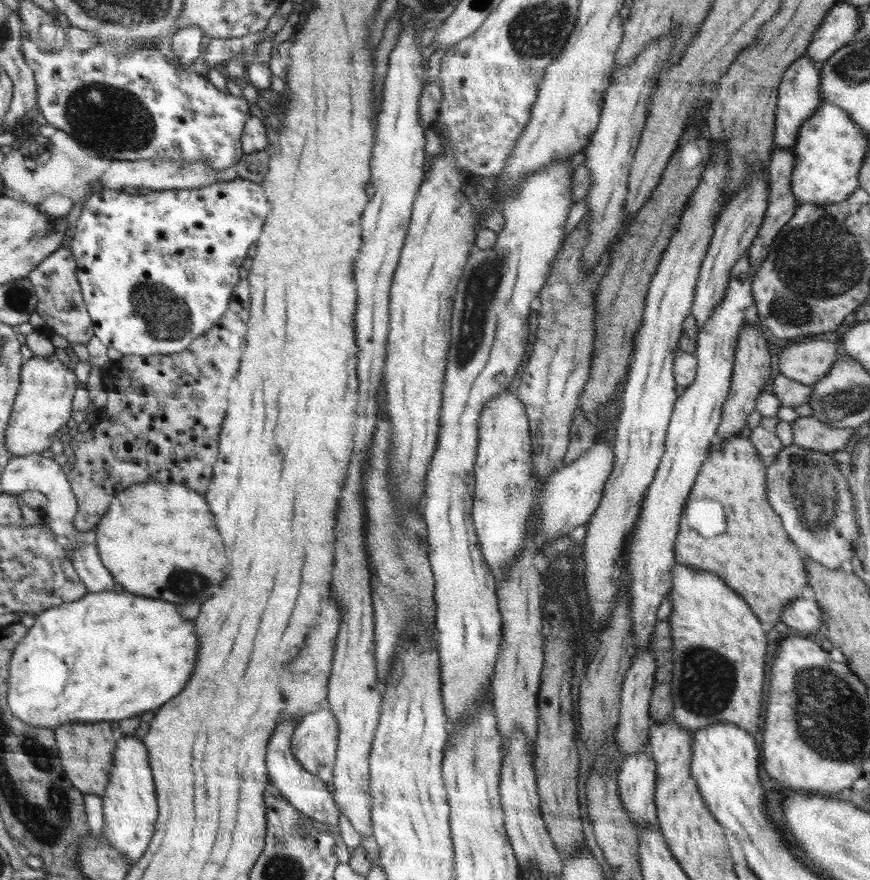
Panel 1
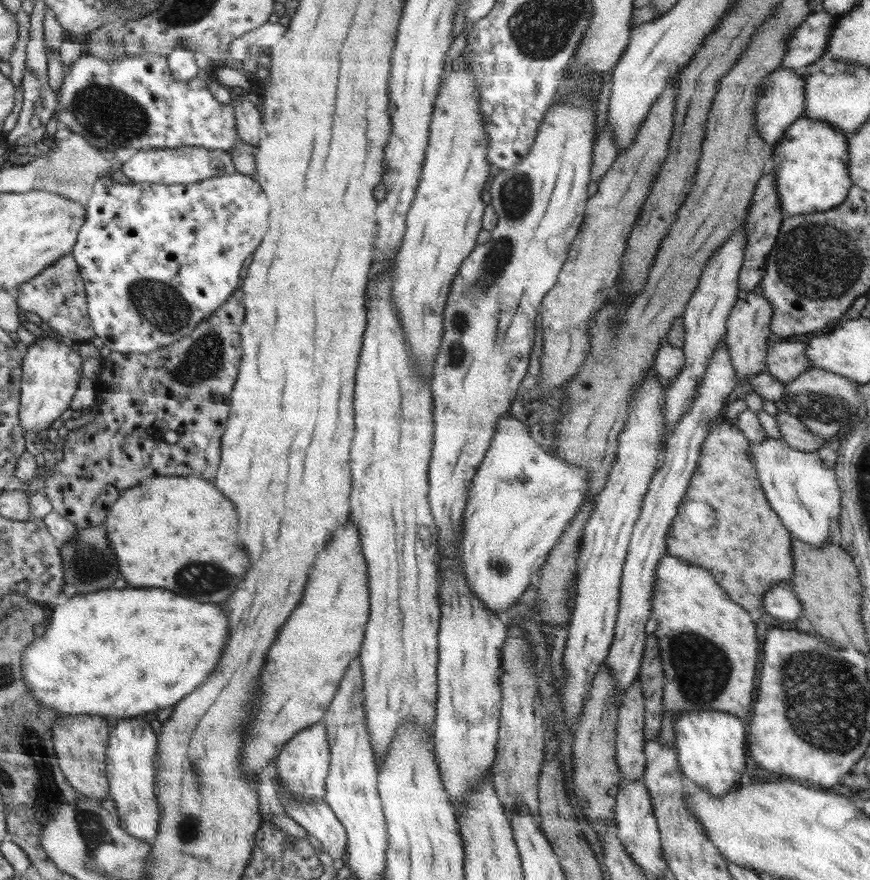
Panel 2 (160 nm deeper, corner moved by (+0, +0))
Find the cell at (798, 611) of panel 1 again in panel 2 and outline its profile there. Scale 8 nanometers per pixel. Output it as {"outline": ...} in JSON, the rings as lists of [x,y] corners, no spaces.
{"outline":[[[785,584],[770,588],[762,600],[762,605],[767,619],[778,618],[786,622],[795,622],[803,616],[800,601]]]}

